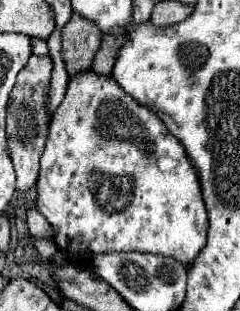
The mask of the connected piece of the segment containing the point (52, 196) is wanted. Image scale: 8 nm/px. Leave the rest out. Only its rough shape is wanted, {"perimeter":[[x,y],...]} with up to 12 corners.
{"perimeter":[[70,74],[38,210],[78,262],[190,266],[206,206],[184,146],[112,76]]}

